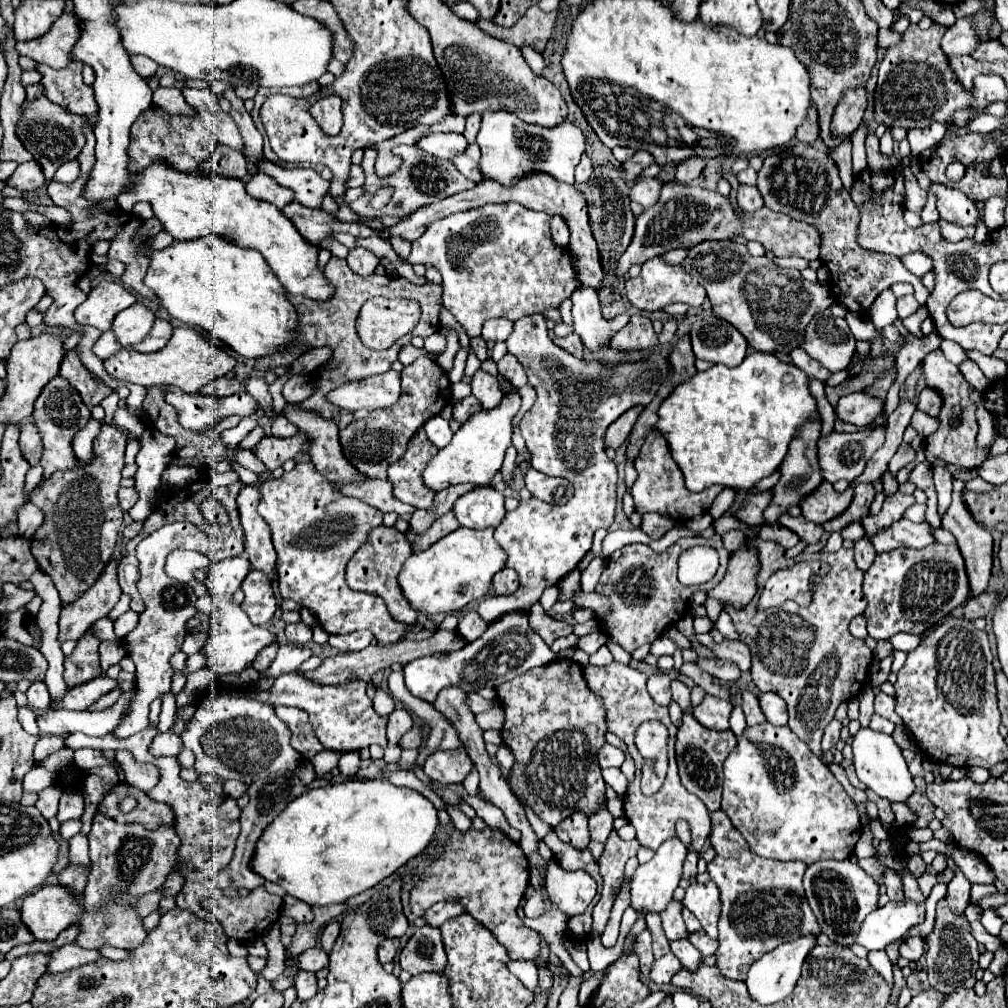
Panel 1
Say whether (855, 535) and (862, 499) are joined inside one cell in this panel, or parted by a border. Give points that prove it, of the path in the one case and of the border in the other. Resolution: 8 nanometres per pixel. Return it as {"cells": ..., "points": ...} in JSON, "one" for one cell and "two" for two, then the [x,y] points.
{"cells":"two","points":[[840,532],[845,527],[847,527],[849,523],[852,523],[853,521],[860,521]]}

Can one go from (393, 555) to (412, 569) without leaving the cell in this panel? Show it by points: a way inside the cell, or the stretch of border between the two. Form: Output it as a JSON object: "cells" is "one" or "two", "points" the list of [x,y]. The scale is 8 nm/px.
{"cells":"two","points":[[414,552],[403,563],[398,576],[398,582],[408,604],[419,615]]}

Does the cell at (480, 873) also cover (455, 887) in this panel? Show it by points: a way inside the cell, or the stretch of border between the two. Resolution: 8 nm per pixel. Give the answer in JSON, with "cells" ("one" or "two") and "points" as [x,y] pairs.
{"cells":"one","points":[[464,870]]}

